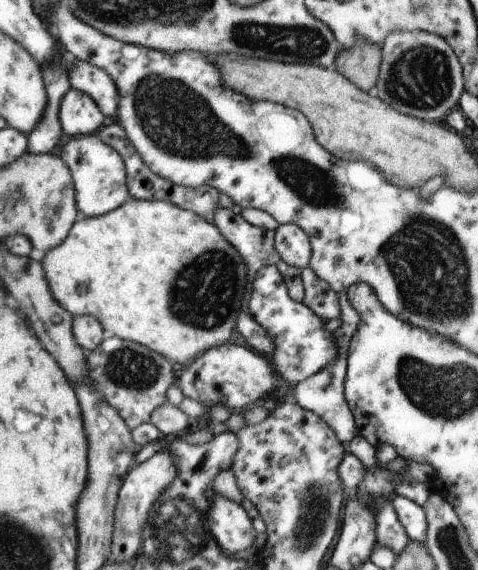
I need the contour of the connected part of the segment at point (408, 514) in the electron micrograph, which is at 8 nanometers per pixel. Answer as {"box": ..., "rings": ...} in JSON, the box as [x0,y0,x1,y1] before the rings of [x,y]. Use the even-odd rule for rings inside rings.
{"box":[392,497,427,543],"rings":[[[394,497],[392,504],[395,515],[399,518],[399,523],[406,528],[409,541],[422,543],[425,539],[427,523],[422,507],[413,503],[410,499]]]}

